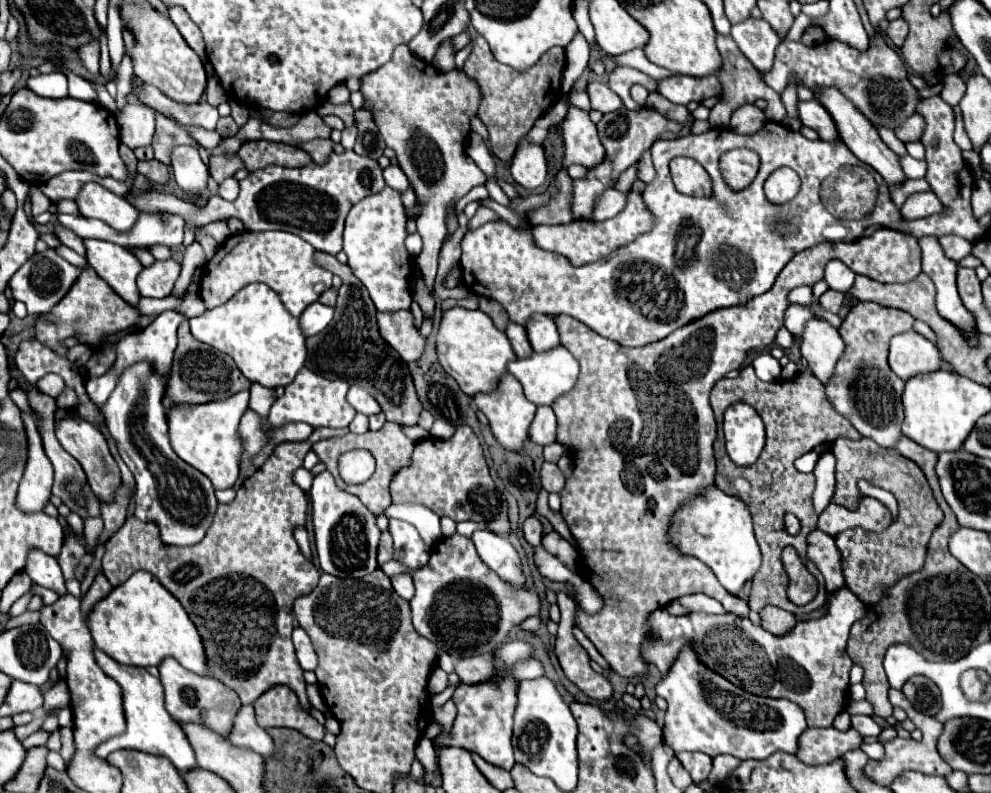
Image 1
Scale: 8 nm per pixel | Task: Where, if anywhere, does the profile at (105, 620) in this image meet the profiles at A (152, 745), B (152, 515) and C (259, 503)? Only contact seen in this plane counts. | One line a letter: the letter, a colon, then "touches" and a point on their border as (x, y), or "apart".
A: touches (116, 660)
B: apart
C: touches (181, 606)

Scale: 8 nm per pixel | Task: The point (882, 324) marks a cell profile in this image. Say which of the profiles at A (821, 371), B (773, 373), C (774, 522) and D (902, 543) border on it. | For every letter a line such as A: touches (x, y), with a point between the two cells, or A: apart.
A: touches (839, 357)
B: apart
C: touches (839, 413)
D: touches (877, 443)

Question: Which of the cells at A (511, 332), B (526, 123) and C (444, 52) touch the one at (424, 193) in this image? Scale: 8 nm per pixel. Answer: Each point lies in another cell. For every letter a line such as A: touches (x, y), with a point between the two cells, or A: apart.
A: apart
B: touches (478, 87)
C: touches (441, 70)

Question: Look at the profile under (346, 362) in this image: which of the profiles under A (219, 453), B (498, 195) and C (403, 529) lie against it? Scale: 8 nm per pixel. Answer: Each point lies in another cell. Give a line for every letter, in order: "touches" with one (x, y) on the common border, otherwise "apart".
A: apart
B: apart
C: apart

